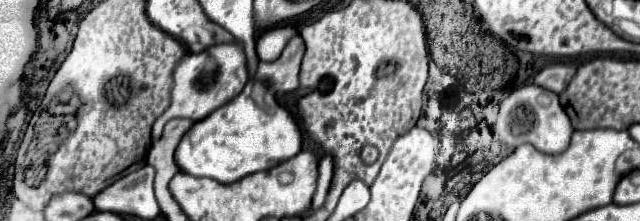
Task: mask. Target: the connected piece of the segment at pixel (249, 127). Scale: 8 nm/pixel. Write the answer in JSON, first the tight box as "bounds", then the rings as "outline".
{"bounds":[176,35,304,183],"outline":[[[294,35],[290,43],[274,63],[258,63],[256,75],[248,79],[244,91],[230,99],[206,119],[194,123],[182,137],[176,149],[176,165],[194,175],[210,177],[218,183],[236,183],[246,175],[272,169],[286,159],[292,159],[302,149],[302,131],[294,115],[276,103],[276,91],[298,89],[298,71],[304,55],[304,43],[300,35]]]}

